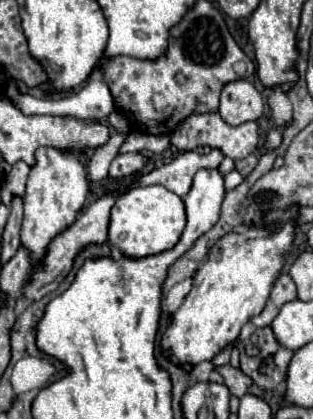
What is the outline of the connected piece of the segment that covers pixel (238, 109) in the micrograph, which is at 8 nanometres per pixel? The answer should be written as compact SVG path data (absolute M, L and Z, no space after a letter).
M246 79L232 81L224 85L220 95L220 117L228 125L242 125L246 121L256 121L264 111L260 93Z

